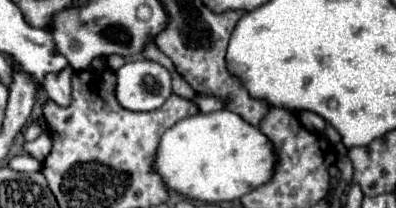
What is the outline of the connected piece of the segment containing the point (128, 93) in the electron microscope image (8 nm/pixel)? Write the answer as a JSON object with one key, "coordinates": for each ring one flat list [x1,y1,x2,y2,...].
{"coordinates":[[128,61,116,71,114,95,128,111,154,111,172,95,170,73,156,61]]}

